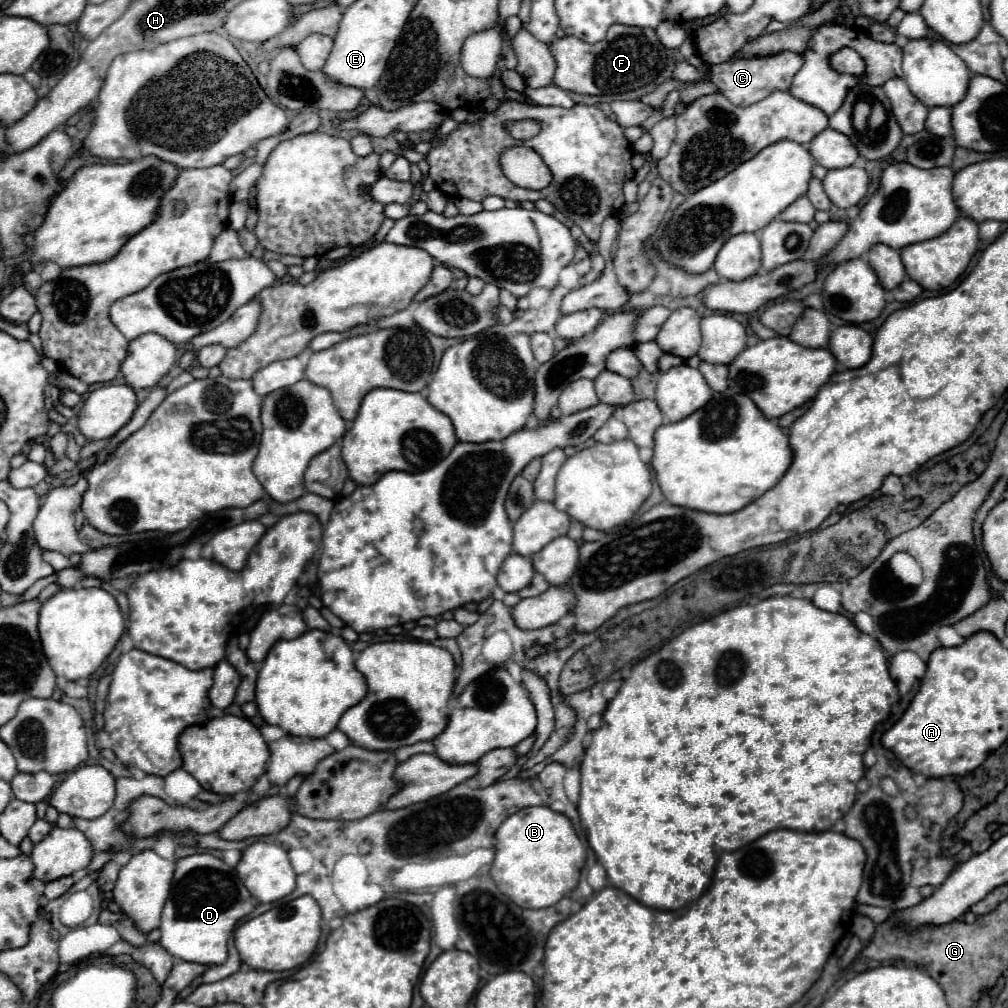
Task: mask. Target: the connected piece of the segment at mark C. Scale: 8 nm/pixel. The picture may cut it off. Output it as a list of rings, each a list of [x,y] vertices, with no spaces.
[[[780,52],[780,54],[756,56],[756,58],[736,58],[736,56],[732,56],[722,64],[702,64],[702,66],[694,66],[694,64],[684,60],[684,62],[678,62],[674,66],[672,78],[680,80],[680,82],[686,82],[686,84],[708,80],[732,104],[752,106],[752,104],[768,98],[768,94],[772,94],[776,90],[788,90],[790,84],[792,84],[792,78],[796,76],[796,72],[800,70],[802,64],[804,64],[802,54],[796,54],[796,52]]]

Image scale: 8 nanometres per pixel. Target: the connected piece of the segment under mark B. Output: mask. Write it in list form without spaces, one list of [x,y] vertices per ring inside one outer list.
[[[548,806],[522,808],[508,816],[496,832],[496,858],[490,868],[498,890],[522,908],[548,908],[578,886],[586,850],[572,822]]]

